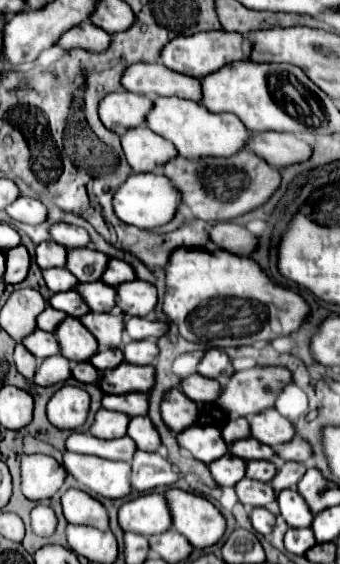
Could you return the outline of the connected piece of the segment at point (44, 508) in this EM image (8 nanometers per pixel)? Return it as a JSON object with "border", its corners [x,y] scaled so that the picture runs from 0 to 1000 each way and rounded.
{"border":[[[112,892],[88,910],[88,931],[94,931],[94,941],[106,949],[147,952],[159,945],[159,934],[165,934],[165,913],[147,902],[147,895]]]}

